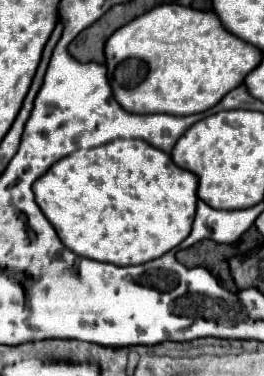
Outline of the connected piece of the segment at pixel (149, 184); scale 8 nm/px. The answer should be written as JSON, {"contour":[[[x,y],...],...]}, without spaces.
{"contour":[[[137,138],[113,140],[109,144],[91,150],[77,150],[61,158],[41,178],[35,180],[33,192],[37,206],[53,224],[61,242],[69,250],[79,256],[111,262],[117,266],[145,264],[179,246],[191,232],[197,206],[195,174],[177,168],[169,154]]]}

